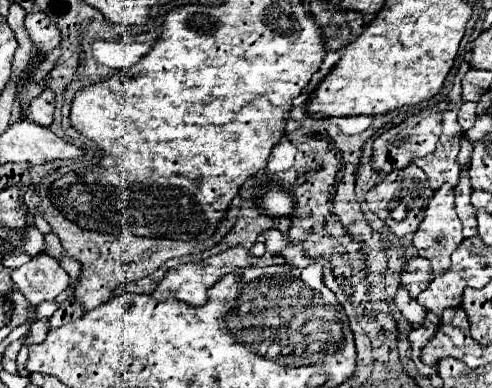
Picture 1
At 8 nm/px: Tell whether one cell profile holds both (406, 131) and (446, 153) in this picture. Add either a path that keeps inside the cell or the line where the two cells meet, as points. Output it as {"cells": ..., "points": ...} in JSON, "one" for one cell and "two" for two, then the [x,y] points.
{"cells":"two","points":[[412,164],[413,160],[427,157],[435,150],[436,143],[439,141],[443,131],[443,112],[449,106],[449,102],[446,99]]}

